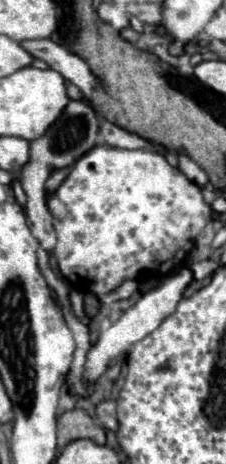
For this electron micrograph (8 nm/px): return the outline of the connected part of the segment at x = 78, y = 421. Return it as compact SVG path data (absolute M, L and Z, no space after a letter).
M81 408L69 410L61 414L57 420L57 442L59 446L65 446L71 442L71 438L89 438L97 444L105 444L105 428L95 424L95 420Z

